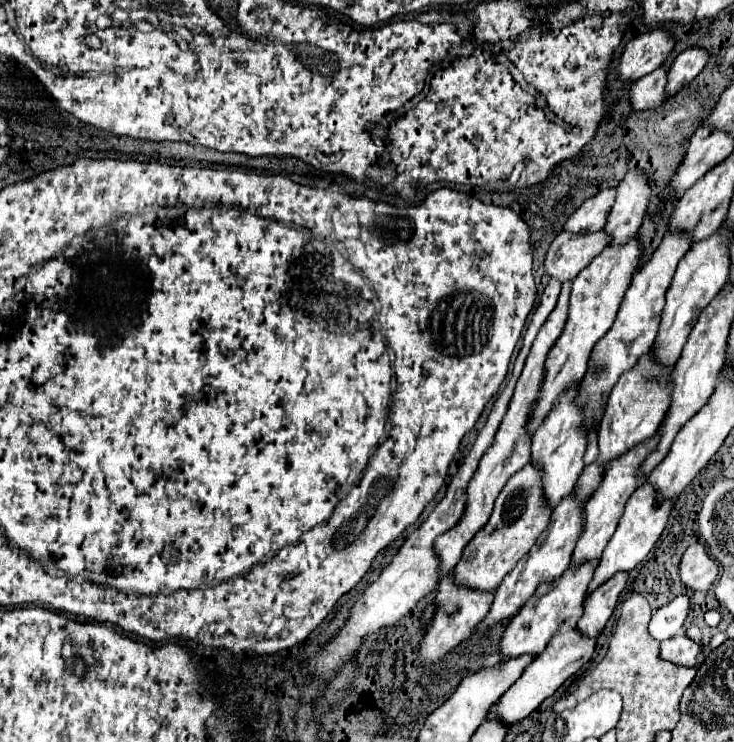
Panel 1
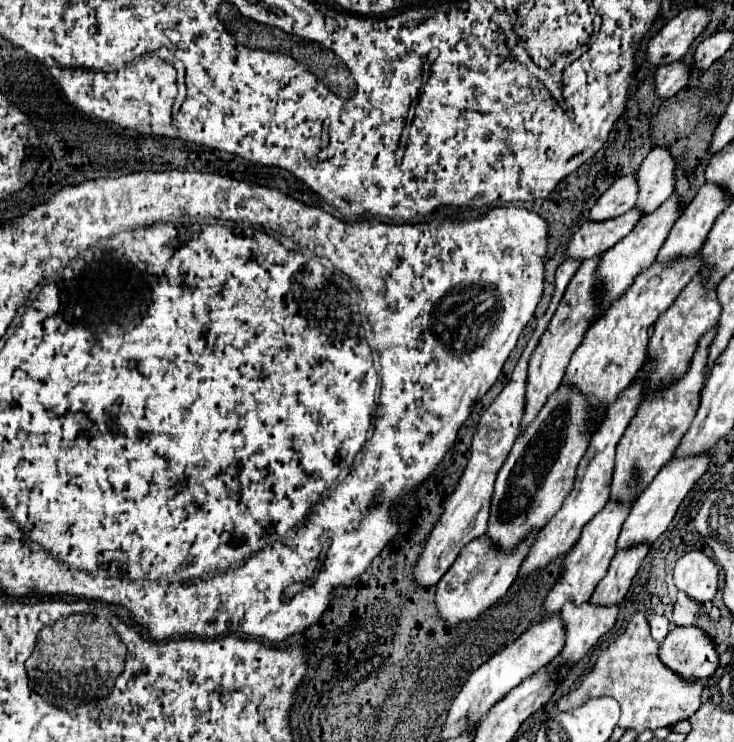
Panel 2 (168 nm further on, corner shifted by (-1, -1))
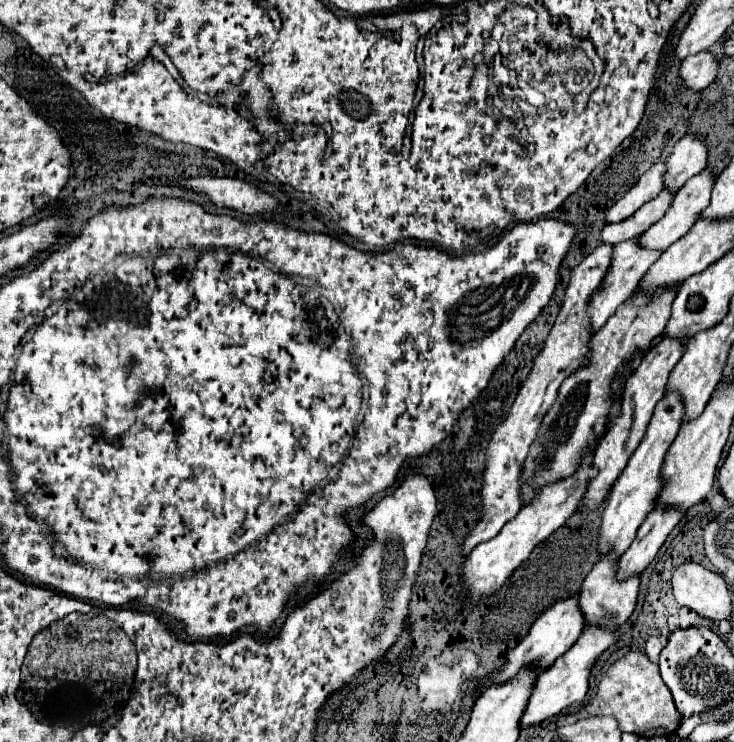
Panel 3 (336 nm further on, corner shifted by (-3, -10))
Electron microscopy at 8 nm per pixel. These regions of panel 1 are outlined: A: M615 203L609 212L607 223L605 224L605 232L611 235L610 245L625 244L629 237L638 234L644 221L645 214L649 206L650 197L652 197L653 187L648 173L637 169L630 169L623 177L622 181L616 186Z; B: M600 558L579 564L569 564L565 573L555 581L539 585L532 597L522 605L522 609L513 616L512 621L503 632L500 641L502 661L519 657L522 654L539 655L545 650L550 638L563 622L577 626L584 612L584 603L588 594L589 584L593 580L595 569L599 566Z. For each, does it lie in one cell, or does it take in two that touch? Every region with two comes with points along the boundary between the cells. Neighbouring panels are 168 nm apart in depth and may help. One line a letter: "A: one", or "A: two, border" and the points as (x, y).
A: one
B: one

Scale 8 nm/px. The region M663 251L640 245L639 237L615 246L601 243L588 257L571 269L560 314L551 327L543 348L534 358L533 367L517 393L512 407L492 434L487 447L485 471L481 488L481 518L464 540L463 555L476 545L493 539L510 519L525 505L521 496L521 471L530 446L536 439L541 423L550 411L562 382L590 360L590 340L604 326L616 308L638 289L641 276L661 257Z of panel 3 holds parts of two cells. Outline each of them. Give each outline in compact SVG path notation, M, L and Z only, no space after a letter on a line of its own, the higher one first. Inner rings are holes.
M639 237L629 239L623 243L618 243L613 246L612 264L608 270L608 274L601 283L600 290L596 291L592 295L590 304L588 306L588 315L591 320L593 332L595 333L604 326L608 318L614 314L616 308L634 293L634 290L638 289L641 276L644 276L649 267L652 267L654 262L661 257L663 251L652 250L640 245Z
M601 243L588 257L571 269L569 284L564 294L560 314L551 327L543 348L534 358L533 367L517 393L512 407L502 423L492 434L487 447L485 471L481 488L481 518L464 540L463 555L468 555L476 545L493 539L510 519L516 517L525 505L521 496L521 471L528 458L530 446L536 439L541 423L550 411L562 382L590 360L590 340L593 327L588 315L592 295L600 290L612 264L613 246Z

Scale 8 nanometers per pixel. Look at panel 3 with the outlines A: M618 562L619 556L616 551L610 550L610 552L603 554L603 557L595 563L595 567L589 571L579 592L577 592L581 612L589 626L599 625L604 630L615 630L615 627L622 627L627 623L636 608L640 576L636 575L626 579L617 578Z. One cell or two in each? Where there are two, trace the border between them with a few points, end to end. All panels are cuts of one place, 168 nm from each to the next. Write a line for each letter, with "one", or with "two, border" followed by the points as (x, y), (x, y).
A: one

